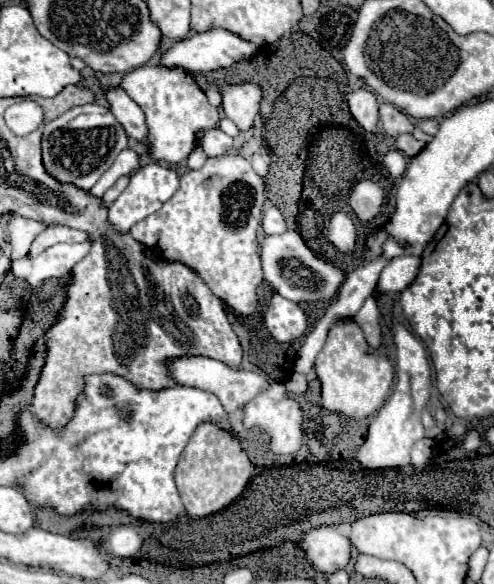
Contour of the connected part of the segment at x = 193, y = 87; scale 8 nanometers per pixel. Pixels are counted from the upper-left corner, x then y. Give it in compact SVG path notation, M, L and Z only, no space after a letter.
M142 65L128 71L122 77L120 87L136 101L146 113L150 129L150 157L176 165L184 161L198 145L194 133L198 129L212 129L218 125L218 109L212 107L204 91L196 85L190 73L184 69L168 69L160 65Z

